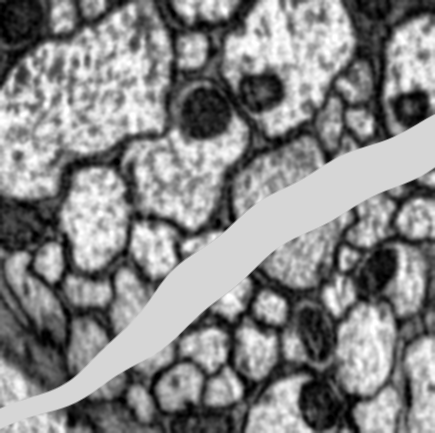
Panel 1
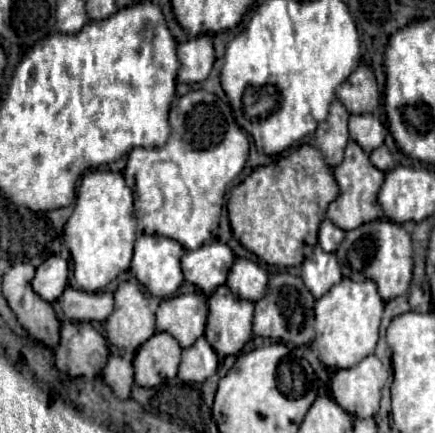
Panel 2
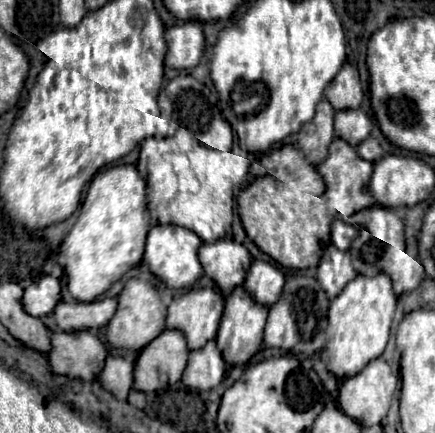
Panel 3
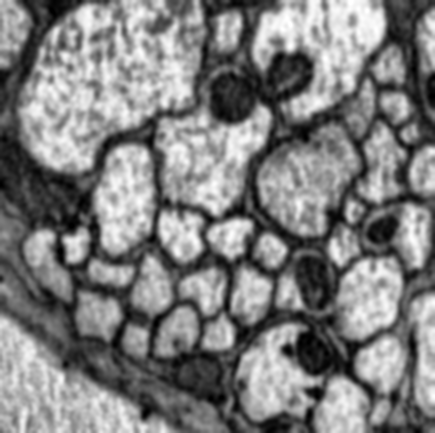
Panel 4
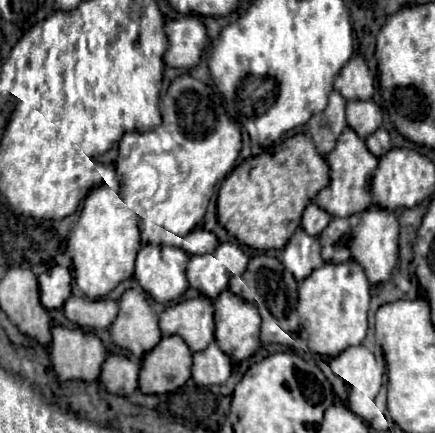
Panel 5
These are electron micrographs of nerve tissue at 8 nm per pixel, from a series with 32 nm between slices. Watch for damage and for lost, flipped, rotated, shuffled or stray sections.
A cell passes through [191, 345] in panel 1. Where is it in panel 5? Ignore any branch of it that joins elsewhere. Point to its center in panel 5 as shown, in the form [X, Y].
[192, 320]

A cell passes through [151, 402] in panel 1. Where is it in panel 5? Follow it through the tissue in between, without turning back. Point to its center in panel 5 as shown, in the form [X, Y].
[119, 376]

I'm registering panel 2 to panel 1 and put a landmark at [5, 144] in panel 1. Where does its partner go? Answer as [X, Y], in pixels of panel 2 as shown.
[23, 144]

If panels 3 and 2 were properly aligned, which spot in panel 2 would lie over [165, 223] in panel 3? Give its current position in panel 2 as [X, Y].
[149, 234]

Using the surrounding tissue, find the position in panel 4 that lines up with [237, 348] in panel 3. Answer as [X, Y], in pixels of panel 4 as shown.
[249, 312]

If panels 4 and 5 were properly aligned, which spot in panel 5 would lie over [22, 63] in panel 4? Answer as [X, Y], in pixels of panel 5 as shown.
[9, 107]

